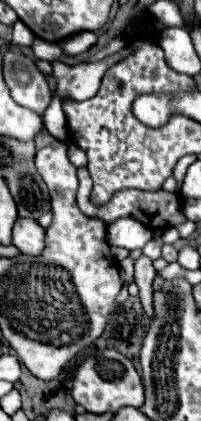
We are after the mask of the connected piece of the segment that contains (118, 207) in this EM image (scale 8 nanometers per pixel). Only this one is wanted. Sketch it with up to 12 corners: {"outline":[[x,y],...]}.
{"outline":[[79,168],[77,204],[105,224],[131,216],[147,228],[185,222],[179,194],[121,190],[109,204],[89,200],[93,181]]}

